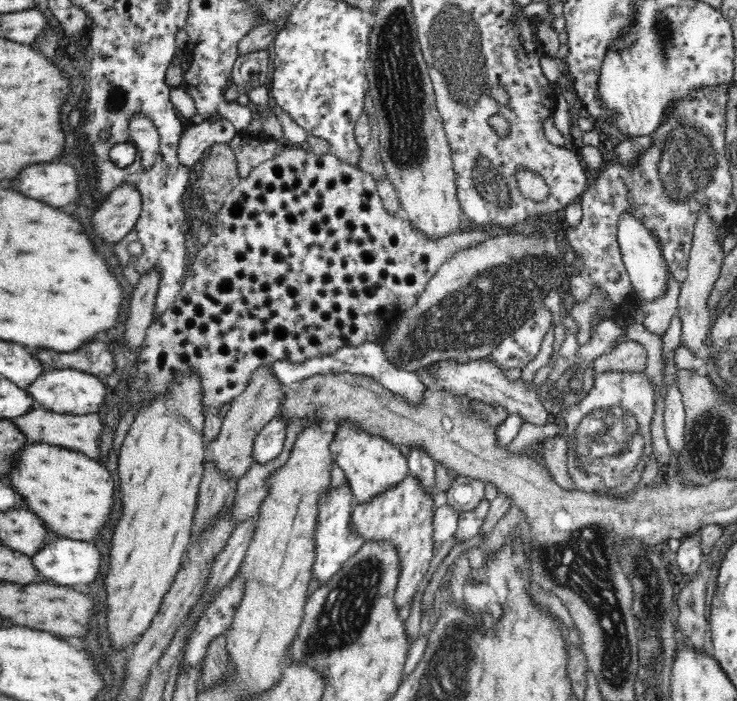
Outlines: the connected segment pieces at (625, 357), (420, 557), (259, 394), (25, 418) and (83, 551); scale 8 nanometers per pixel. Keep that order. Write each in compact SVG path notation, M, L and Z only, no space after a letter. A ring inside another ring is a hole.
M630 339L615 346L609 353L596 358L592 364L597 374L615 371L642 373L647 366L647 351L642 344Z
M408 473L404 480L396 486L381 492L368 502L354 502L350 527L366 541L388 542L398 551L401 572L394 594L394 605L402 613L407 608L422 580L430 568L434 556L434 543L432 541L434 499L426 493L424 485Z
M270 364L263 365L250 376L244 392L229 402L228 412L222 417L220 435L213 442L205 444L206 460L212 461L222 471L222 475L239 479L255 463L251 458L254 440L266 424L278 415L285 391L286 388L276 379Z
M36 406L30 412L14 418L12 422L31 442L43 442L50 446L60 446L68 450L82 452L82 454L95 461L99 461L102 458L100 441L103 423L98 414L60 414L52 410L46 410L41 406Z
M56 536L50 540L46 546L42 546L38 550L38 554L30 556L34 567L44 576L49 582L60 586L74 586L74 584L94 584L102 578L102 557L100 551L94 543L84 540L72 540L68 537Z

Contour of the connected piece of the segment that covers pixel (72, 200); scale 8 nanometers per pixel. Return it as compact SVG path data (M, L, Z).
M62 162L30 166L12 184L14 188L22 188L22 194L42 200L54 208L82 202L76 170Z

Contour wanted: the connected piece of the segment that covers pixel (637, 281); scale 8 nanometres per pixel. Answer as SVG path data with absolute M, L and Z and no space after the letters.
M622 213L617 224L617 241L624 270L628 271L634 291L643 301L653 302L667 291L666 280L669 269L661 247L652 237L651 232L642 221L636 219L632 213Z

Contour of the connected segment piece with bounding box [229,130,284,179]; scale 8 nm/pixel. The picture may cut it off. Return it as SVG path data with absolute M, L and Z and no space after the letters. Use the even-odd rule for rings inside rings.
M245 130L237 131L229 145L236 155L236 169L242 179L258 164L272 160L284 147L284 143L270 136L252 137Z

